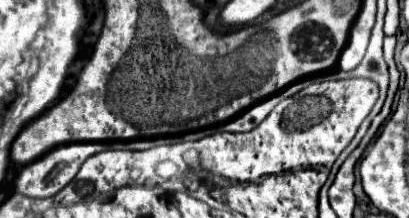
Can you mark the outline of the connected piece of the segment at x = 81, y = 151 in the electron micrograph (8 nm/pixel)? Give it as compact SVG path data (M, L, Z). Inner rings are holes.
M160 138L136 140L136 142L78 142L78 144L58 146L56 150L50 150L48 154L34 160L32 164L28 164L20 172L20 176L16 180L16 190L24 196L30 196L30 198L48 198L48 196L58 194L78 174L82 162L92 154L98 154L98 152L104 152L104 150L144 150L144 148L152 148L152 146L158 146L158 144L160 144Z

